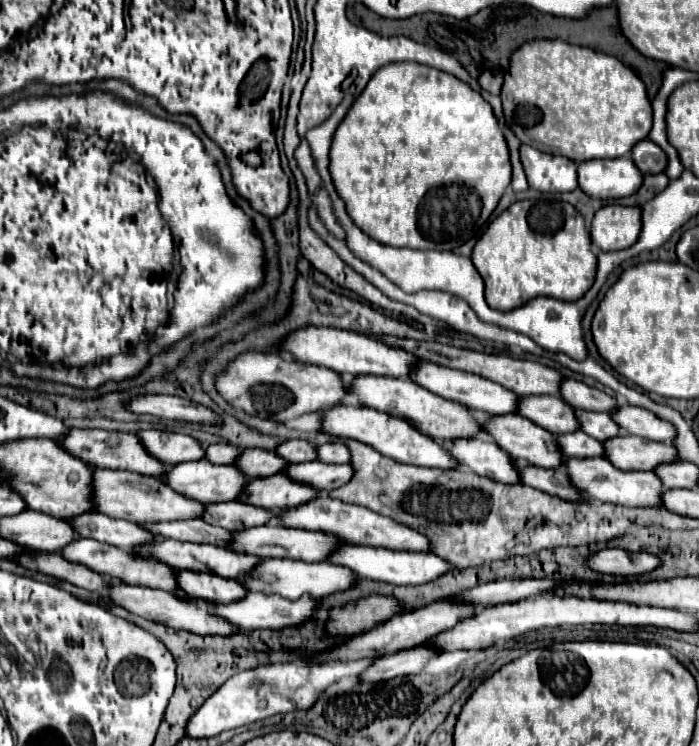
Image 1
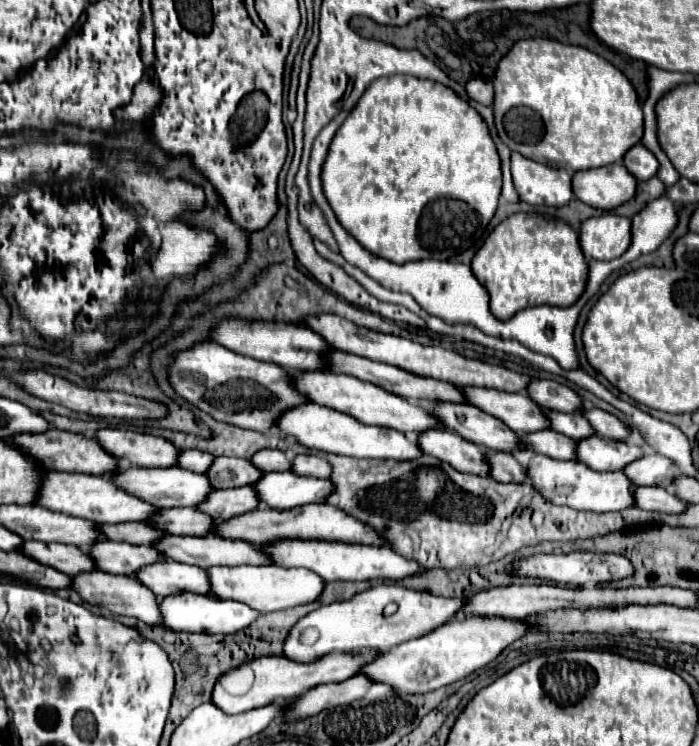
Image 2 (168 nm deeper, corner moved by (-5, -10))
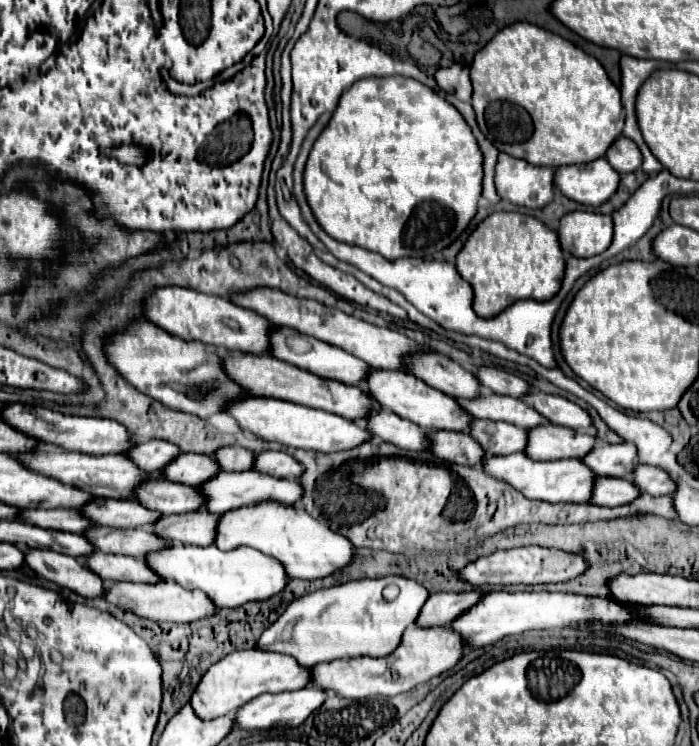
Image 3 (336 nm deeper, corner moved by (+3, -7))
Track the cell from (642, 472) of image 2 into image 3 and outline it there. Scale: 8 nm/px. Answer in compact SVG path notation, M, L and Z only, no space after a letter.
M598 444L590 456L582 456L582 462L598 474L598 476L614 476L614 478L630 478L636 466L636 450L634 444Z

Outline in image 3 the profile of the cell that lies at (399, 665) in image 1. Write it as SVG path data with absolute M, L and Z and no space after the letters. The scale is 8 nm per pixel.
M306 686L302 690L296 692L282 692L282 694L262 694L256 700L244 704L242 708L238 708L236 716L234 716L234 728L242 728L242 730L260 730L260 728L280 728L280 726L300 726L314 710L318 710L322 706L326 698L326 692L322 692L320 688L314 686Z

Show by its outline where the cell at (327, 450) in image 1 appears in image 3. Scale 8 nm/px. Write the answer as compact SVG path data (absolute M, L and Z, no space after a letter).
M260 452L254 458L254 470L274 478L300 478L304 468L286 452Z

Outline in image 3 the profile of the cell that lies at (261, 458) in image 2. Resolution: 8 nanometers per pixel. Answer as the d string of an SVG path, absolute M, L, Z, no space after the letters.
M224 446L214 452L214 460L218 460L218 466L226 472L242 472L254 466L254 452L242 446Z

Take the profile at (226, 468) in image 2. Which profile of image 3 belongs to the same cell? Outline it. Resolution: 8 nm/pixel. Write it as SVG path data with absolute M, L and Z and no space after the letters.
M178 454L166 468L162 470L162 476L176 484L190 484L200 486L214 474L218 474L220 468L212 456L202 454Z

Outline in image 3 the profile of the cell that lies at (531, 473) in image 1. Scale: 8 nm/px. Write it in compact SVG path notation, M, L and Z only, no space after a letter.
M428 432L428 452L440 460L476 466L484 458L484 450L466 432Z

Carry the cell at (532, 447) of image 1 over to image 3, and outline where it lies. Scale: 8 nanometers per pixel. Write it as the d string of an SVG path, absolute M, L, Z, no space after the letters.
M376 368L374 372L370 372L370 380L366 380L364 390L382 408L388 408L396 416L418 424L422 430L430 430L430 432L432 430L454 430L454 432L460 432L460 430L466 430L472 422L472 416L466 410L462 410L454 400L450 400L450 396L430 388L422 380L414 378L412 374L406 376L404 372L382 372L380 368Z

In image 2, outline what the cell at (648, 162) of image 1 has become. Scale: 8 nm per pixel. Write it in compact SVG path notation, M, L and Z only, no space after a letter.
M642 143L634 145L634 147L626 153L624 165L626 165L626 169L628 169L638 181L646 181L646 179L654 177L654 175L658 173L658 167L660 167L658 159L656 159Z

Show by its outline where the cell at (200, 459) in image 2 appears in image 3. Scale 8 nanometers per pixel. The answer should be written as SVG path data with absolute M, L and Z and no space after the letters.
M146 440L134 442L124 456L130 458L142 472L156 472L172 462L178 454L180 448L166 440Z

